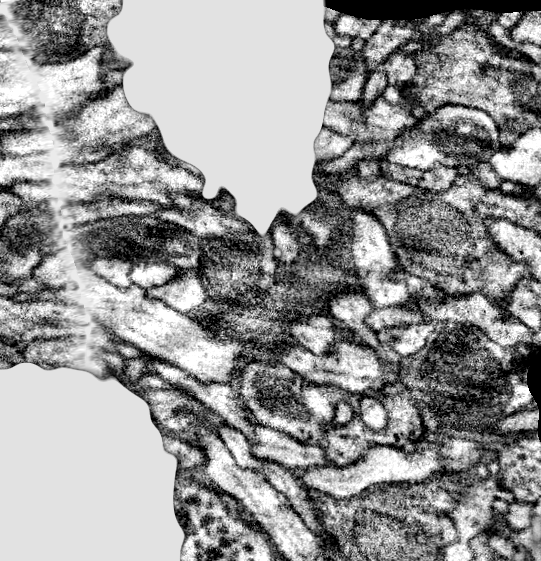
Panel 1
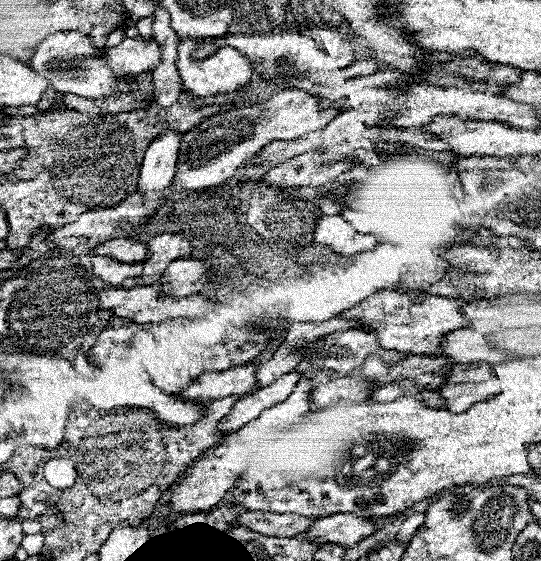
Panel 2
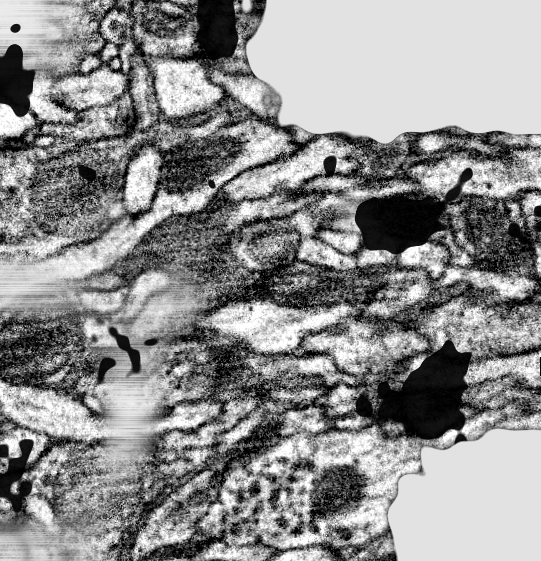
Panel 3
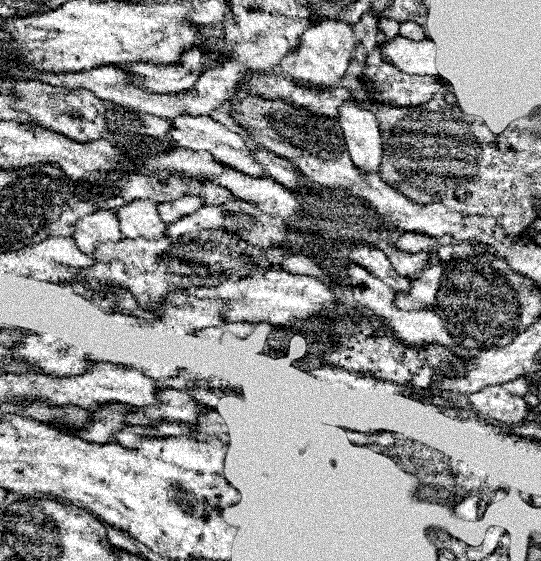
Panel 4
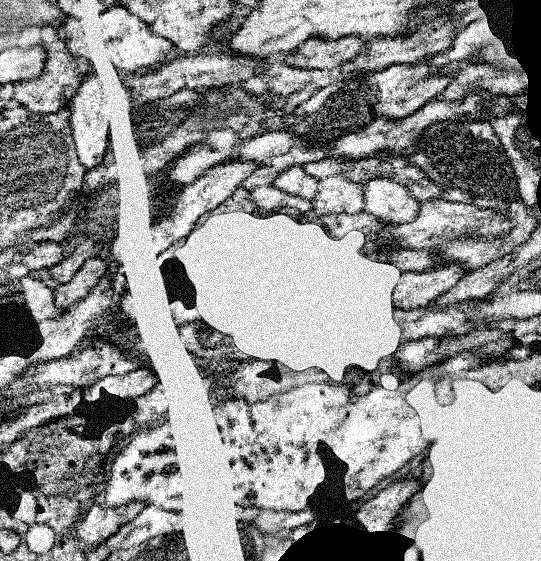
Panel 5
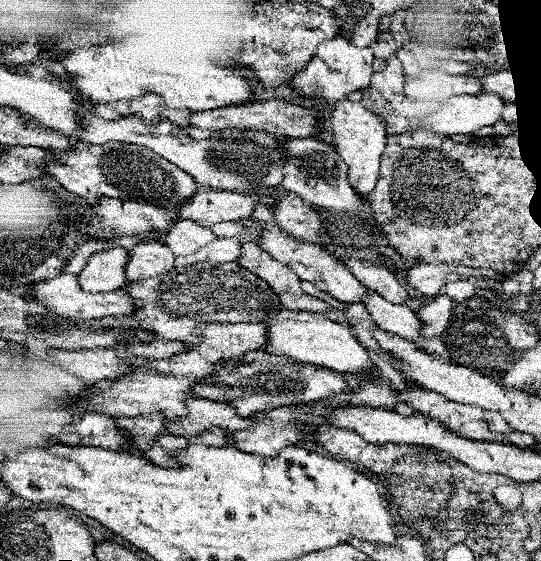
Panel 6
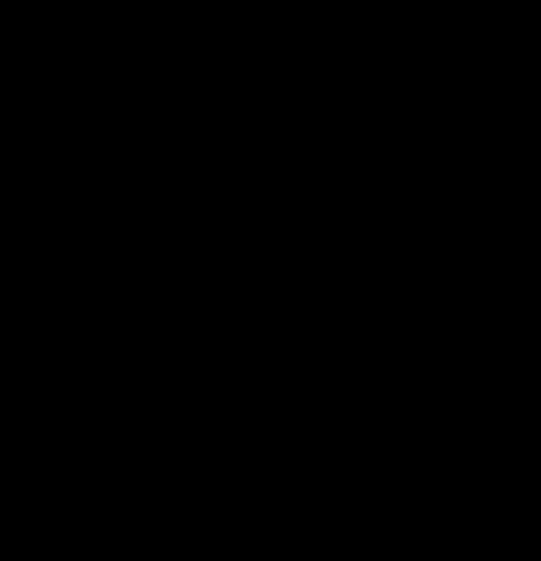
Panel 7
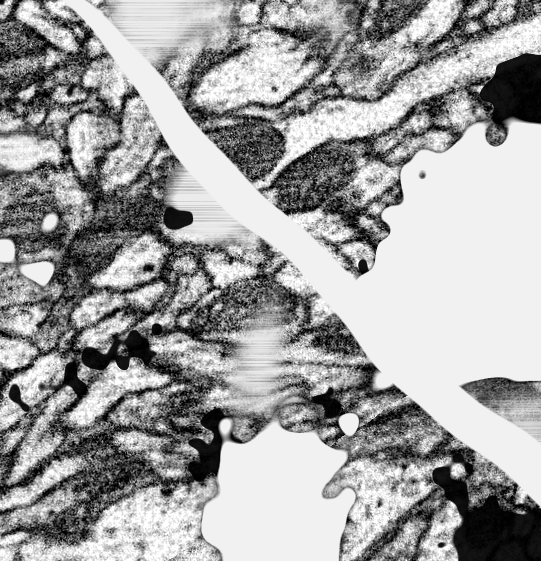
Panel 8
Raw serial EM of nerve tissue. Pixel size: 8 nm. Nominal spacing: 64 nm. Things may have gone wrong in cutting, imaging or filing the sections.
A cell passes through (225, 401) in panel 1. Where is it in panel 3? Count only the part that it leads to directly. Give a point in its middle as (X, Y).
(100, 492)

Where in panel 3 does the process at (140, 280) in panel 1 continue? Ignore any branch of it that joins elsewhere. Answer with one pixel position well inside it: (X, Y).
(347, 243)

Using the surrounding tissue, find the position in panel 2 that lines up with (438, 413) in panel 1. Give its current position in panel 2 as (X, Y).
(76, 340)

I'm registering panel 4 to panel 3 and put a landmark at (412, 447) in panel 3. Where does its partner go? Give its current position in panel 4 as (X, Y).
(100, 451)

